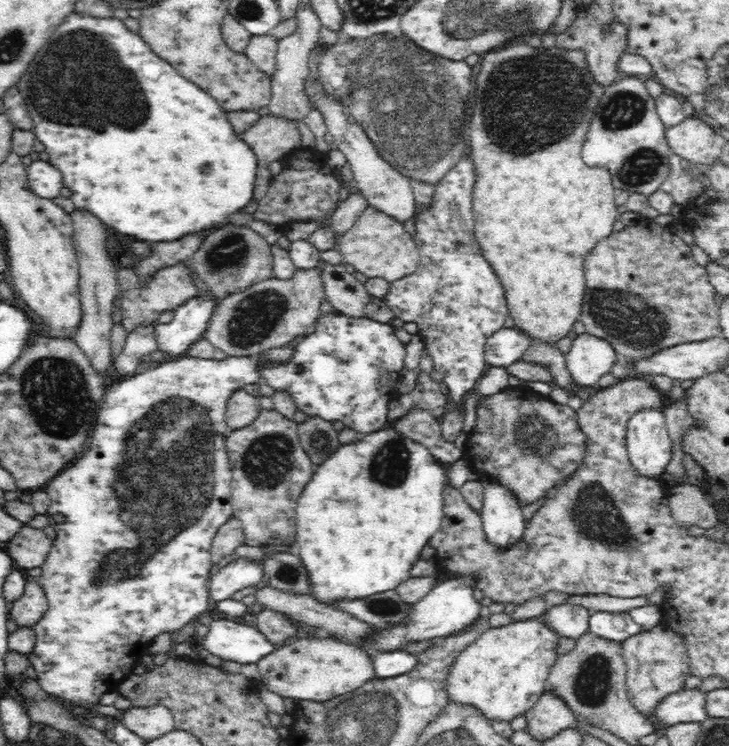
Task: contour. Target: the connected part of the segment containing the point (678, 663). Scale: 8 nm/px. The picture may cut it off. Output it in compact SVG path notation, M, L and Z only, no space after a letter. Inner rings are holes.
M656 625L650 630L625 638L622 643L623 657L626 665L626 691L634 708L646 717L654 717L656 706L664 699L683 692L690 673L690 657L688 657L686 641L666 629Z

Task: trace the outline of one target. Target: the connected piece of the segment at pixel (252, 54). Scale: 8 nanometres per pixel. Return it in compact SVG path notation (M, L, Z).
M271 34L253 36L245 50L254 66L270 78L277 70L277 41Z

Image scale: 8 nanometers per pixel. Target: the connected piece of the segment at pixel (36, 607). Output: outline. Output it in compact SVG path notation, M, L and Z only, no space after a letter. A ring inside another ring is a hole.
M24 571L26 578L23 593L20 598L12 601L12 609L9 612L18 625L32 627L46 612L48 601L46 591L38 584L37 578L30 577L26 573L27 571Z

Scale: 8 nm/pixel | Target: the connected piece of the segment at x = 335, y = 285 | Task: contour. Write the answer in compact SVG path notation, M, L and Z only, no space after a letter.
M343 264L321 265L324 292L326 299L334 306L334 312L354 318L374 319L386 324L397 318L385 299L368 294L363 283L352 272L348 272Z

